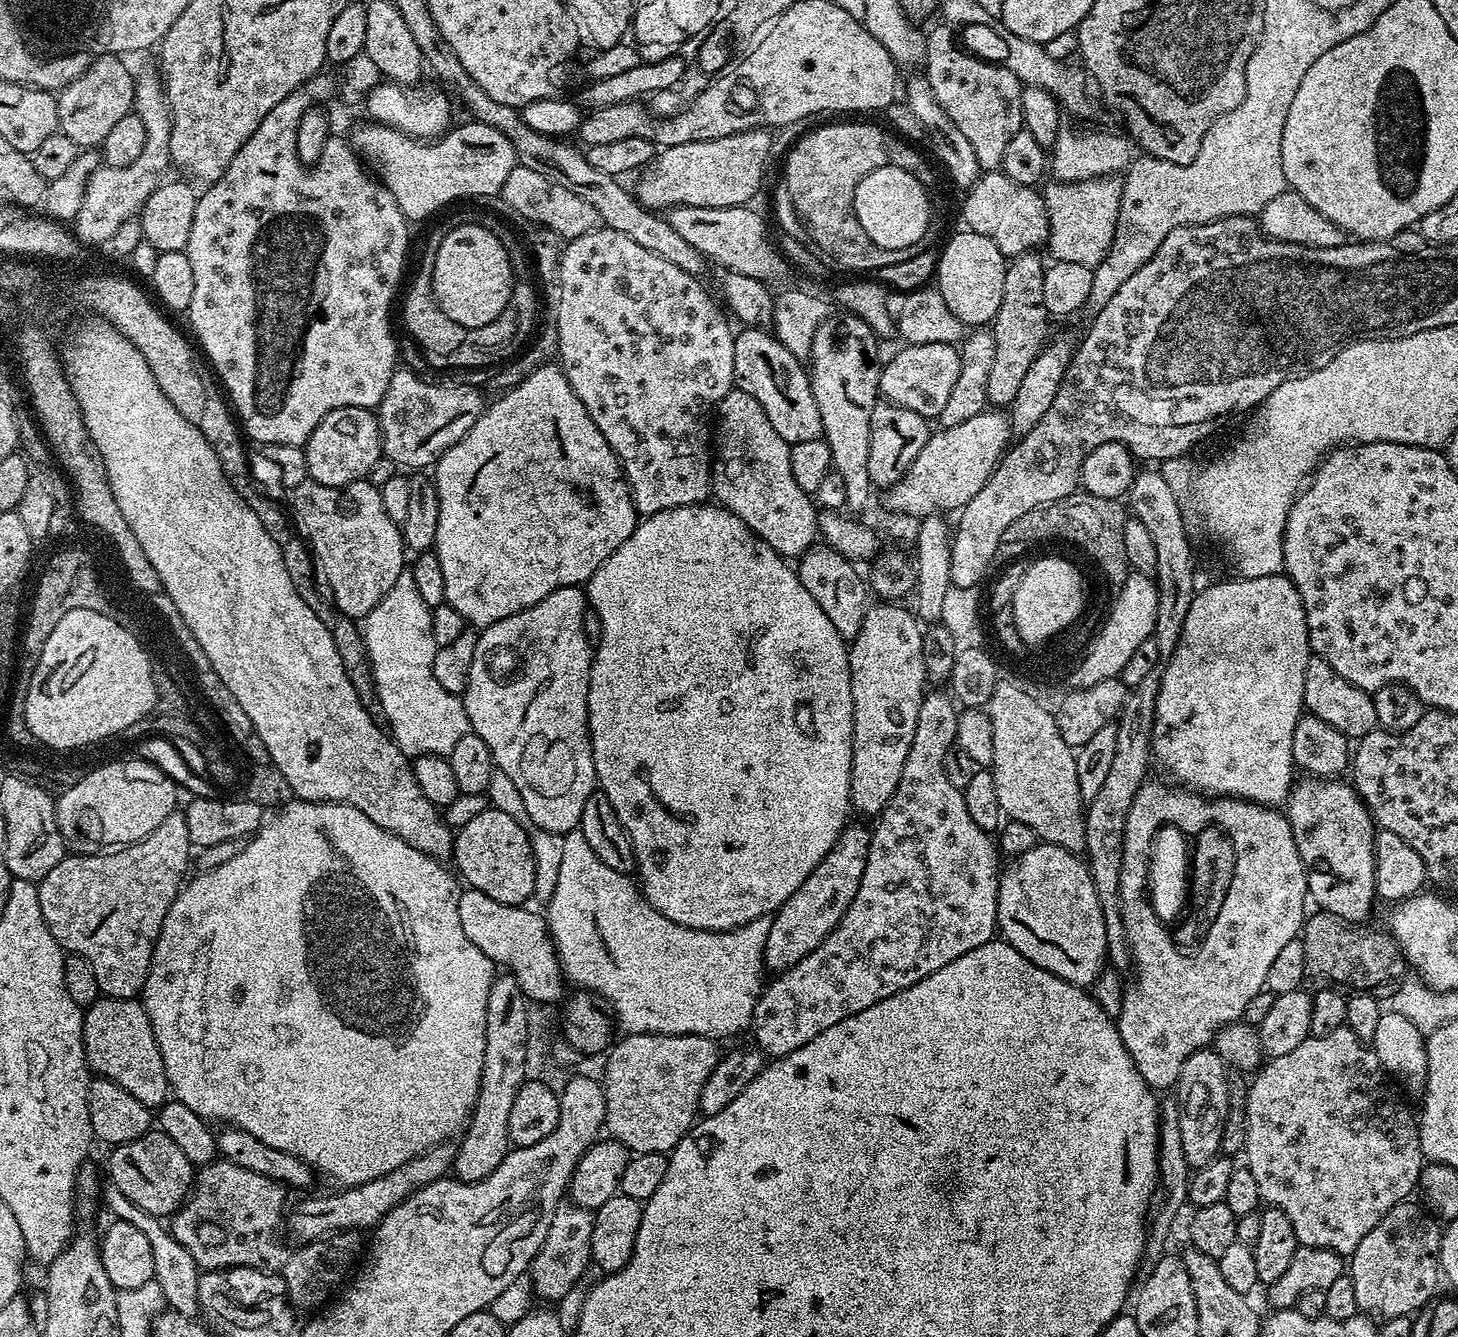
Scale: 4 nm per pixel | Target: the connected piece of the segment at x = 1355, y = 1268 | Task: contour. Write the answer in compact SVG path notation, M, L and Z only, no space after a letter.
M1412 1203L1394 1206L1394 1210L1358 1242L1358 1250L1351 1254L1354 1298L1358 1298L1360 1312L1369 1317L1412 1316L1437 1295L1436 1287L1442 1284L1441 1225L1419 1203Z

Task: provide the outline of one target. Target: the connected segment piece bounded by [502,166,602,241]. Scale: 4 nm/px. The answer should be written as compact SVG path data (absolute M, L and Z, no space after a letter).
M513 167L504 183L502 200L505 200L522 219L529 220L529 225L549 228L565 241L578 238L582 234L590 234L602 224L600 212L594 210L590 202L566 190L566 186L556 183L553 177L529 168Z

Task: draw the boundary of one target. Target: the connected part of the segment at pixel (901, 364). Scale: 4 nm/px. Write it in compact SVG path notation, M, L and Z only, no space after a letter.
M909 344L893 354L880 370L880 396L925 418L938 418L960 373L960 354L954 344Z

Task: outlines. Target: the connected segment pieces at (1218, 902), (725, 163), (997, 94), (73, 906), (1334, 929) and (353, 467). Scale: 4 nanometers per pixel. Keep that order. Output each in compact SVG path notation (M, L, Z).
M1209 826L1195 833L1194 843L1190 848L1191 871L1190 887L1186 911L1182 919L1175 925L1174 940L1184 950L1195 949L1210 934L1210 926L1214 926L1214 918L1218 918L1218 910L1222 910L1222 902L1226 898L1226 890L1230 890L1230 882L1234 878L1234 846L1228 833L1219 826Z
M752 128L749 132L730 134L726 138L686 142L665 148L639 173L640 181L637 182L636 188L634 187L634 195L643 208L653 210L671 210L684 206L738 208L747 205L752 202L748 200L755 198L756 191L764 180L764 171L768 168L768 155L772 152L770 133L771 131L763 128Z
M940 22L937 28L927 29L926 56L922 65L923 75L929 80L934 98L942 110L949 115L951 122L962 130L964 137L974 149L981 170L999 169L1002 154L1014 134L1022 131L1022 94L1024 88L1020 80L1001 64L979 60L971 52L964 51L954 39L949 25Z
M177 810L169 814L162 826L146 834L146 838L99 854L65 855L64 860L46 874L46 878L39 880L38 906L42 906L42 918L46 918L50 934L54 934L65 953L81 956L90 962L90 970L94 970L94 978L98 978L98 986L104 996L135 1000L143 993L166 910L170 910L185 883L184 871L188 864L190 868L193 852L186 818L183 811Z
M1316 910L1305 919L1302 939L1306 950L1306 980L1317 989L1339 988L1353 993L1371 993L1372 988L1399 981L1405 975L1406 961L1400 945L1387 931L1371 932L1368 926L1353 926L1329 912Z
M367 408L330 410L330 414L314 426L314 434L310 434L303 449L310 479L322 486L341 488L355 480L365 479L370 466L380 460L384 451L377 413Z

